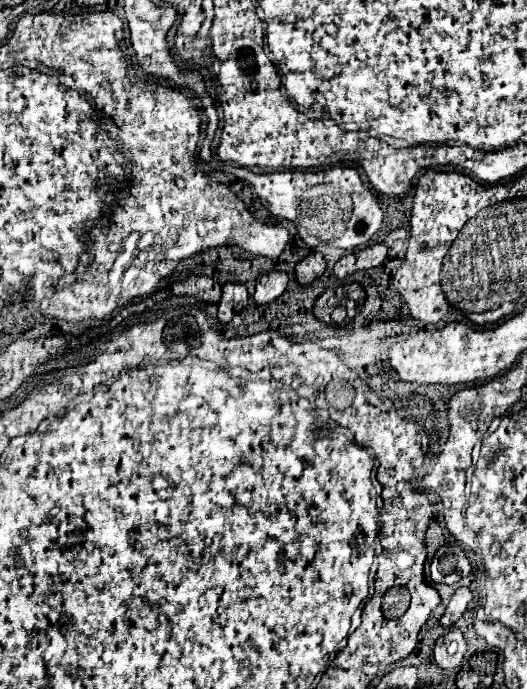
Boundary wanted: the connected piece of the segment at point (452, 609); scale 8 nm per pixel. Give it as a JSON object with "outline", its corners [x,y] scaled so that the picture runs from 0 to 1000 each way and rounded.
{"outline":[[[873,852],[873,855],[858,864],[858,869],[854,869],[854,875],[850,875],[850,881],[846,881],[846,890],[839,893],[835,904],[839,904],[843,910],[858,910],[858,907],[877,896],[877,890],[884,887],[884,878],[892,875],[892,869],[896,869],[892,855],[888,855],[888,852]]]}

